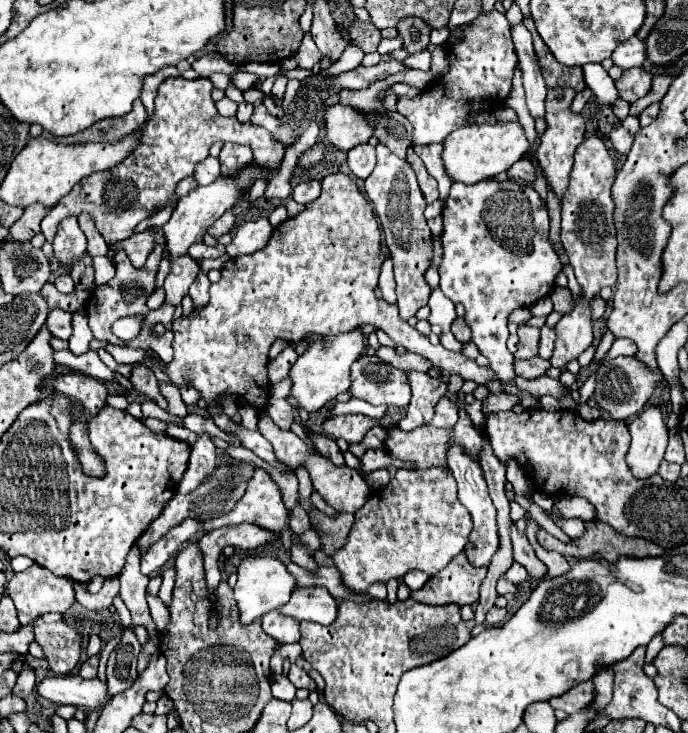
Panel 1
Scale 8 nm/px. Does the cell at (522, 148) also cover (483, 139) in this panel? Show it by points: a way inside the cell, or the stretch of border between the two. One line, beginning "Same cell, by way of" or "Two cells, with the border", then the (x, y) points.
Same cell, by way of (502, 142)

